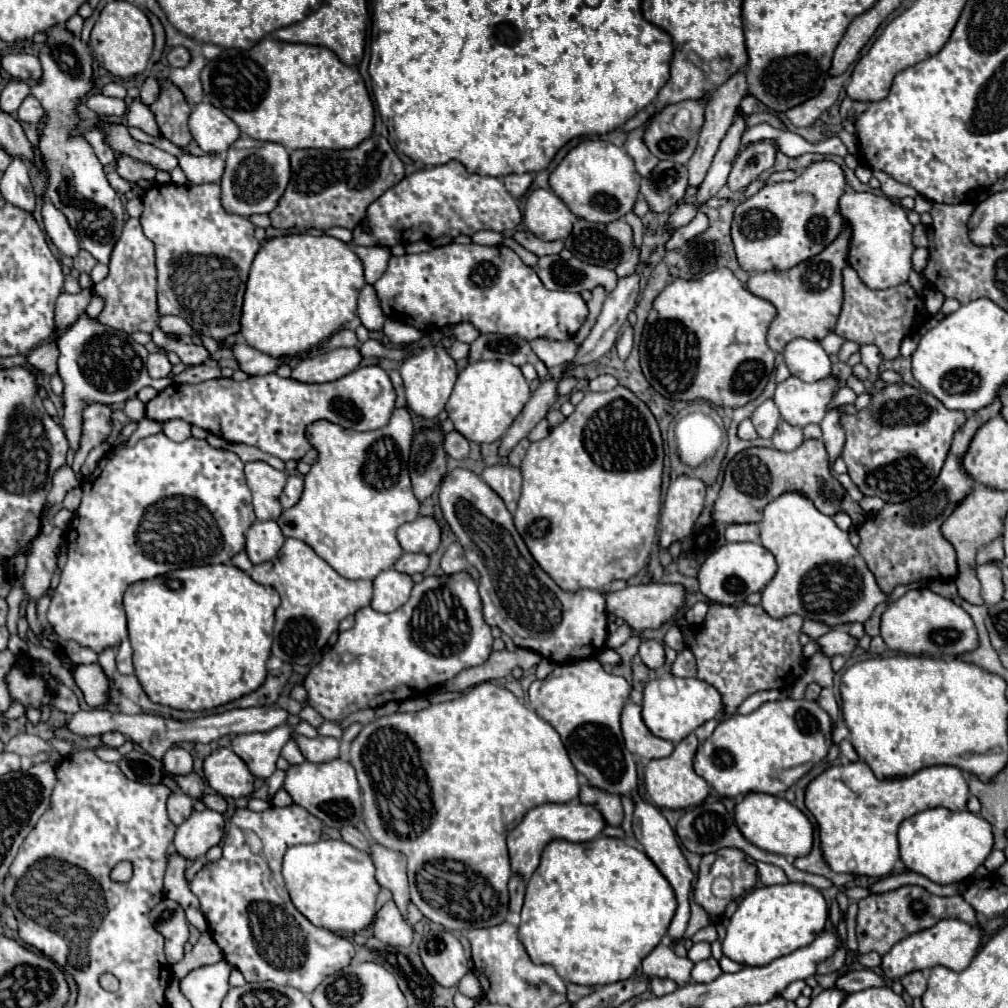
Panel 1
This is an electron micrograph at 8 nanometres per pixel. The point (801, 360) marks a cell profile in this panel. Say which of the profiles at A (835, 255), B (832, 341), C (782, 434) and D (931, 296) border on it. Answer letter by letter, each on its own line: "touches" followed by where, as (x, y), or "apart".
A: touches (799, 337)
B: touches (823, 348)
C: apart
D: apart

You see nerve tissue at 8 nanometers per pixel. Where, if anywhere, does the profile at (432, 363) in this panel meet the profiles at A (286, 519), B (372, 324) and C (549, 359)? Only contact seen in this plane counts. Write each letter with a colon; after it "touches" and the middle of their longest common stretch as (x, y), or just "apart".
A: touches (409, 411)
B: apart
C: apart

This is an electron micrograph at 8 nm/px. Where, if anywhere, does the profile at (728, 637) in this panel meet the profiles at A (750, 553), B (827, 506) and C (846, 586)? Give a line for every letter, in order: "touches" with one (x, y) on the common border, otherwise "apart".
A: touches (726, 604)
B: apart
C: touches (780, 617)

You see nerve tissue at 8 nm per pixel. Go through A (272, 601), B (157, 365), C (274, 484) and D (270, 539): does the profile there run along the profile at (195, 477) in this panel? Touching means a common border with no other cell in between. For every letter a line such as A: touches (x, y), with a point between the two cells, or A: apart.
A: touches (155, 577)
B: apart
C: touches (249, 491)
D: touches (244, 534)

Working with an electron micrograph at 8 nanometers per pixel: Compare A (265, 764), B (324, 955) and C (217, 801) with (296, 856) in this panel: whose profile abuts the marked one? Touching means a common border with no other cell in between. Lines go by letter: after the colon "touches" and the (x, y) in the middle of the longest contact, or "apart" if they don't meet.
A: apart
B: touches (289, 893)
C: apart

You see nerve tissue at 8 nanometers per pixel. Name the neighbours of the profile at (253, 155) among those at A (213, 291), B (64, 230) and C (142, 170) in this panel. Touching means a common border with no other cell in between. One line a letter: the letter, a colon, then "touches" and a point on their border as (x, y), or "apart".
A: touches (225, 208)
B: apart
C: apart

